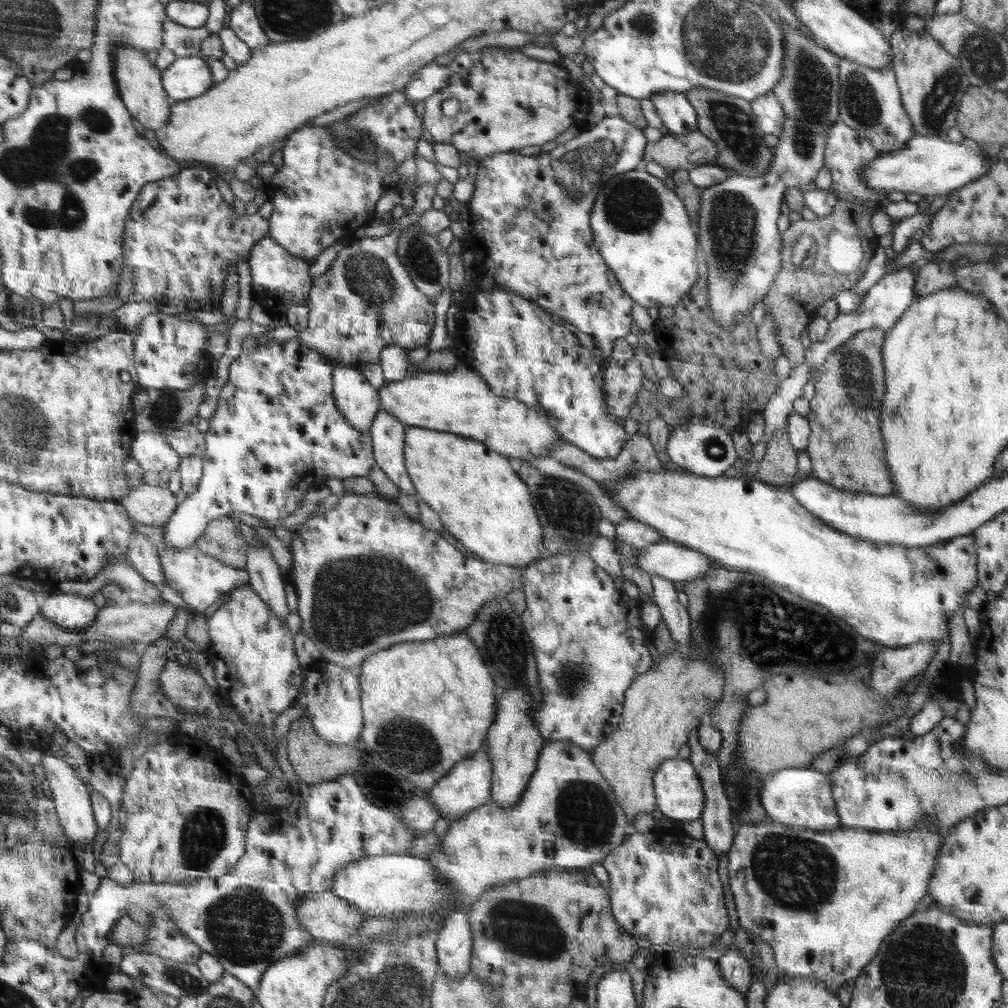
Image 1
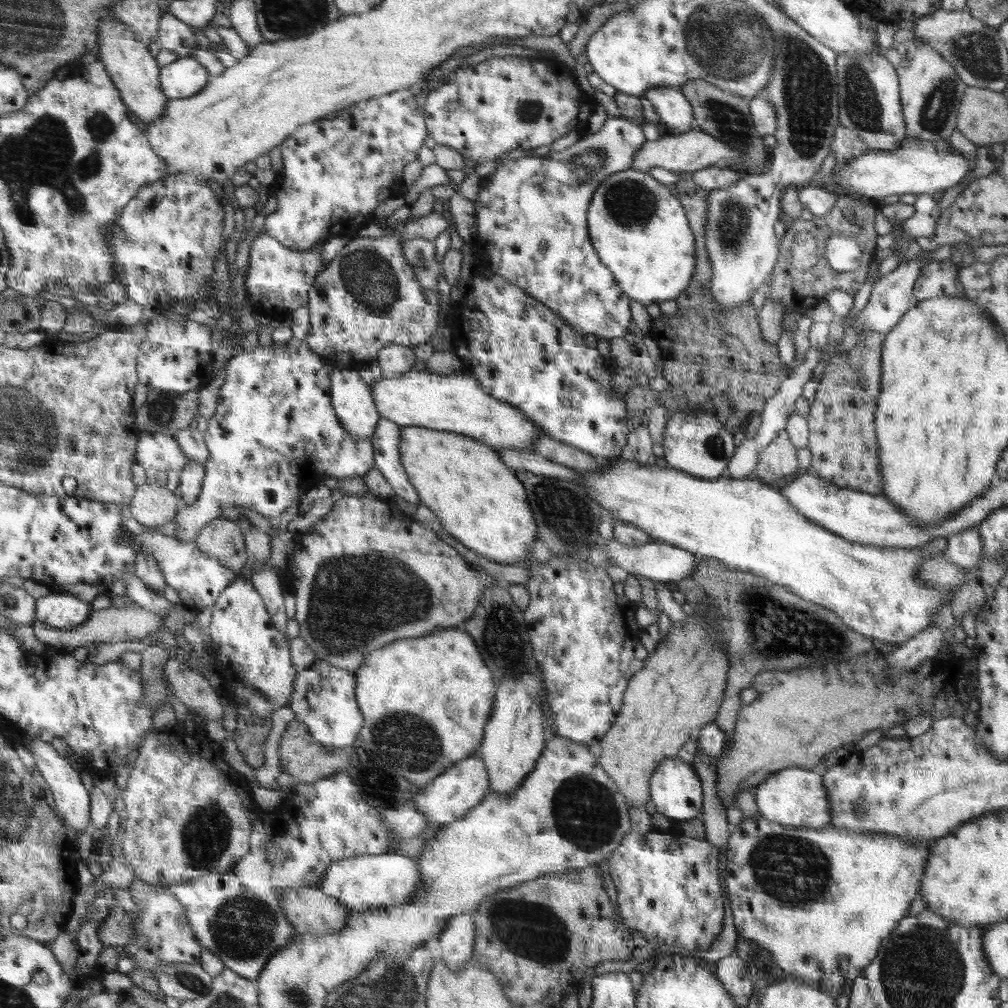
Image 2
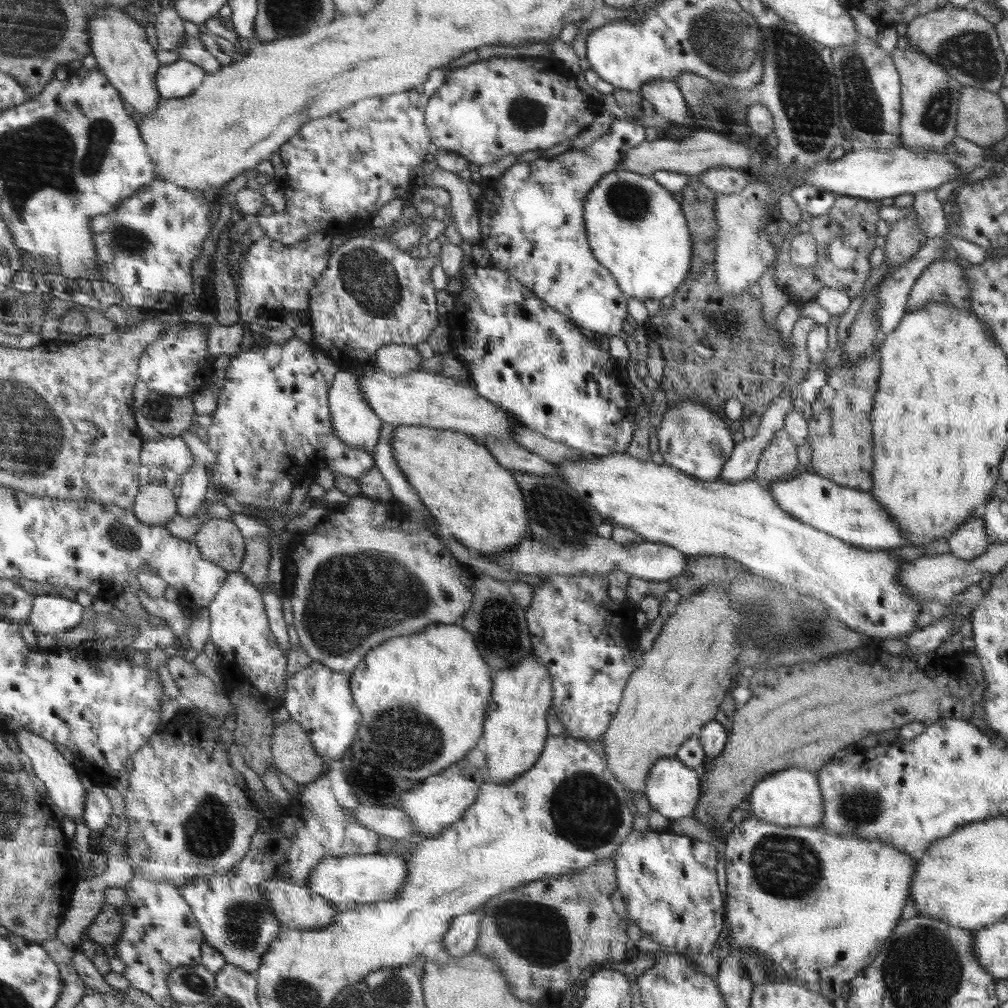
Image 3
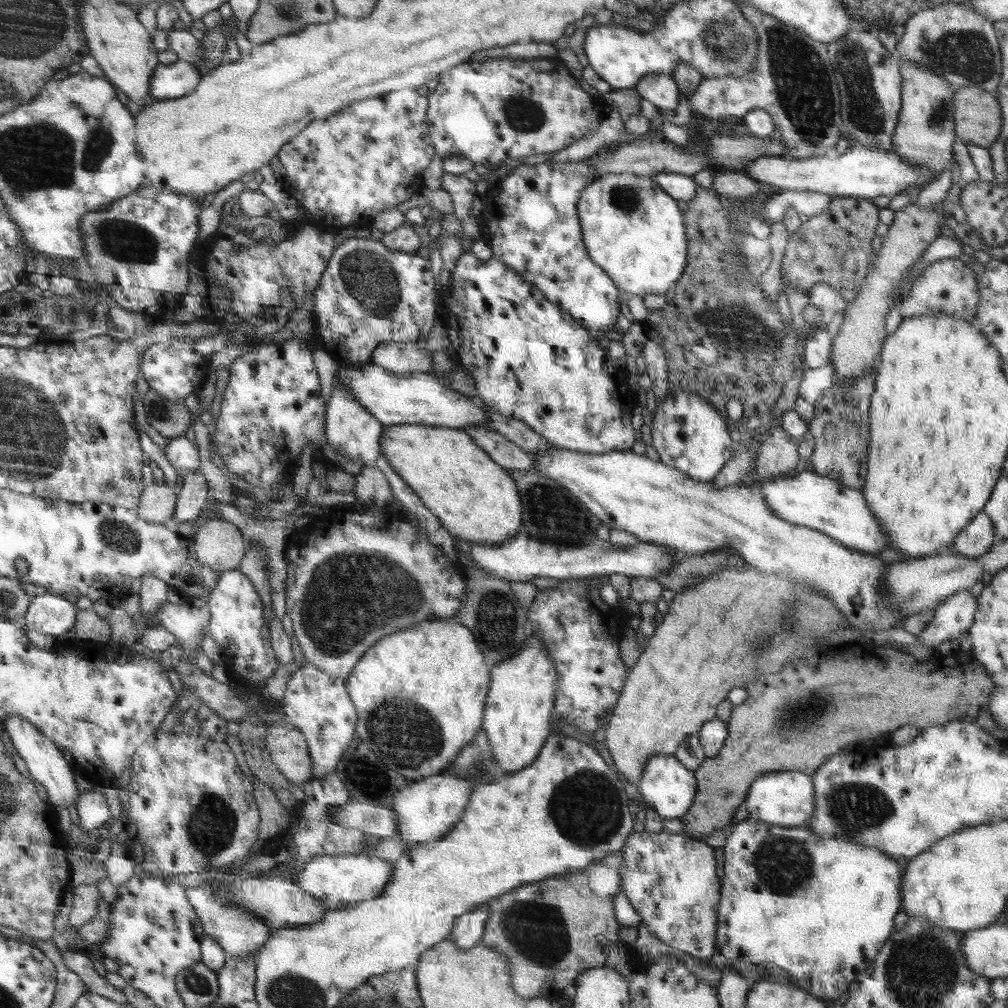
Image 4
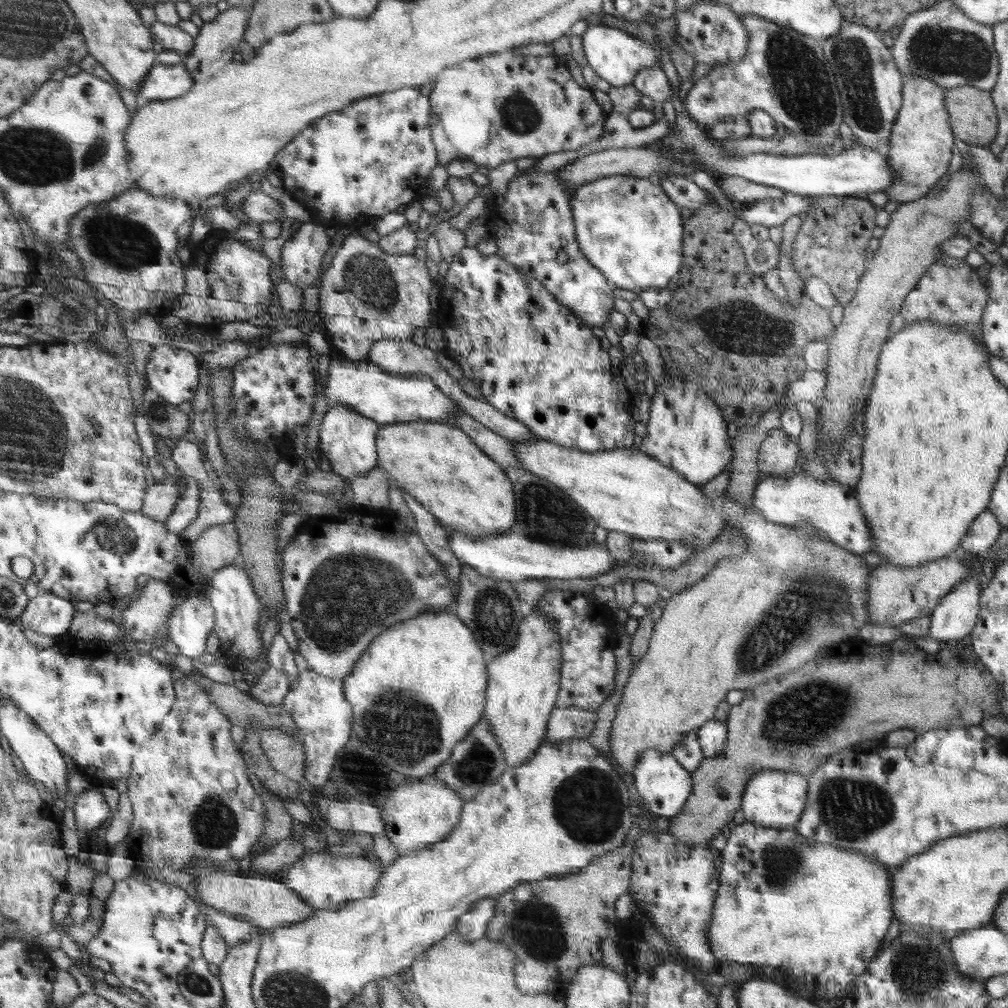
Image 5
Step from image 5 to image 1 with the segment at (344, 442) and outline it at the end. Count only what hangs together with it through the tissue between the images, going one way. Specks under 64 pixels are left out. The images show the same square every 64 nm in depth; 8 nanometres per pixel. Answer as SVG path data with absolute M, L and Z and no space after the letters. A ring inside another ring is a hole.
M350 366L336 368L336 402L352 418L353 427L368 432L381 406L379 390L364 380L362 372Z

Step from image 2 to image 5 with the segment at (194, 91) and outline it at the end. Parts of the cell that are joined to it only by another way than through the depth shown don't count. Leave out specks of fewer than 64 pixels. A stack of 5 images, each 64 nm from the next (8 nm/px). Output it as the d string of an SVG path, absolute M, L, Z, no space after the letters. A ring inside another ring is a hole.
M160 62L151 70L142 89L137 90L138 105L145 107L155 101L168 101L186 96L196 84L195 75L183 62L165 65Z

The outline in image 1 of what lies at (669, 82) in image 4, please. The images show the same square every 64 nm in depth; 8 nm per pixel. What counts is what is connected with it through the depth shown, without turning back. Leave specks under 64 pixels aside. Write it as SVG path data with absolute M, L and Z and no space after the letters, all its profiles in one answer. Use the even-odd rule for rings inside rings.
M655 94L649 100L654 103L662 124L672 134L690 134L698 130L696 109L686 99L685 94Z

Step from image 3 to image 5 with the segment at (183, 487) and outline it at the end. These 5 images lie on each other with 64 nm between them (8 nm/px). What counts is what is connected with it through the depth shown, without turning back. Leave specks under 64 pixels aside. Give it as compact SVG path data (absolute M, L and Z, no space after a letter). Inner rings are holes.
M184 477L183 496L167 523L168 530L183 533L200 514L201 486L197 478Z

